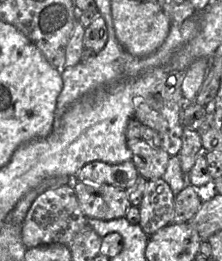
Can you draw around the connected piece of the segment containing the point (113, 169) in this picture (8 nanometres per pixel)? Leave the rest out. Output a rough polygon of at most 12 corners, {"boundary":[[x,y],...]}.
{"boundary":[[132,160],[92,161],[74,181],[108,184],[126,190],[138,171]]}

